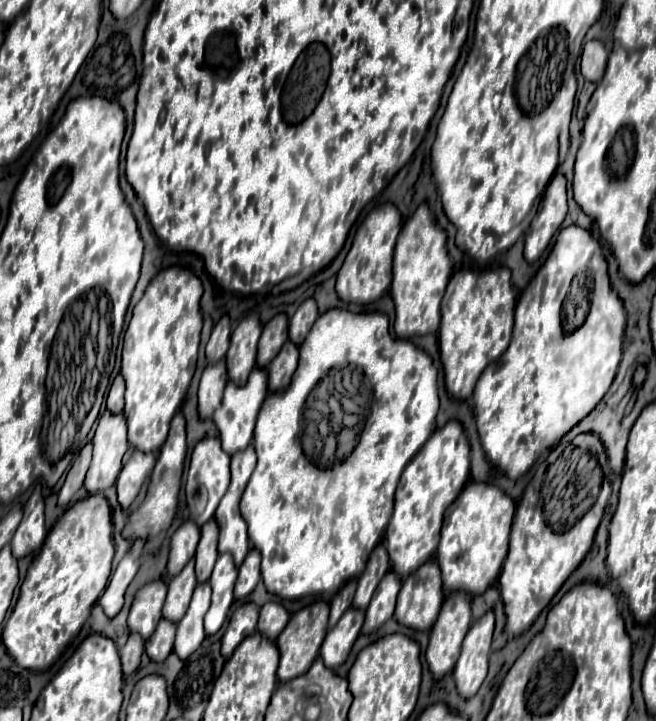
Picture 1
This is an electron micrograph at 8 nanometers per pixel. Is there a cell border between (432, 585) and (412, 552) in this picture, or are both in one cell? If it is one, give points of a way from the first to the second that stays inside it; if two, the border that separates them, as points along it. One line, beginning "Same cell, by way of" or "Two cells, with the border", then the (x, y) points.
Two cells, with the border (401, 582), (404, 582), (404, 579), (407, 579), (416, 569), (419, 569), (419, 566), (424, 565), (424, 563), (427, 563), (434, 557)

